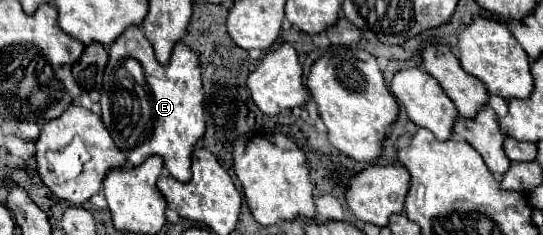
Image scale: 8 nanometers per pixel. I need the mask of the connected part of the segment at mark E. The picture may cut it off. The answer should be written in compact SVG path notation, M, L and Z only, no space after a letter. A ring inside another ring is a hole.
M129 26L111 46L109 46L109 62L103 76L103 94L101 96L101 118L107 126L109 134L113 136L117 148L127 156L127 162L131 166L143 164L143 160L151 154L159 154L163 158L165 170L179 182L191 180L191 150L195 142L205 132L205 118L203 118L203 86L201 86L201 64L195 52L185 46L183 42L177 42L171 54L171 60L167 66L163 66L155 54L153 46L141 32L141 26ZM133 58L141 64L141 78L131 74L127 70L127 60Z

